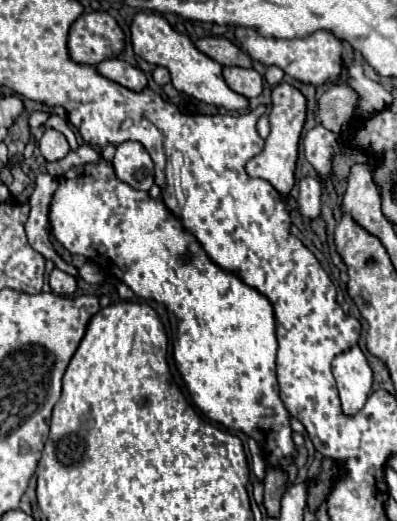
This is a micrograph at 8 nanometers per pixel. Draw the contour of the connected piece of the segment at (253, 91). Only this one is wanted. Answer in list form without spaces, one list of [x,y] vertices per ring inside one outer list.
[[[224,67],[222,69],[226,85],[244,95],[244,97],[258,97],[262,93],[262,77],[254,69],[242,69],[242,67]]]

